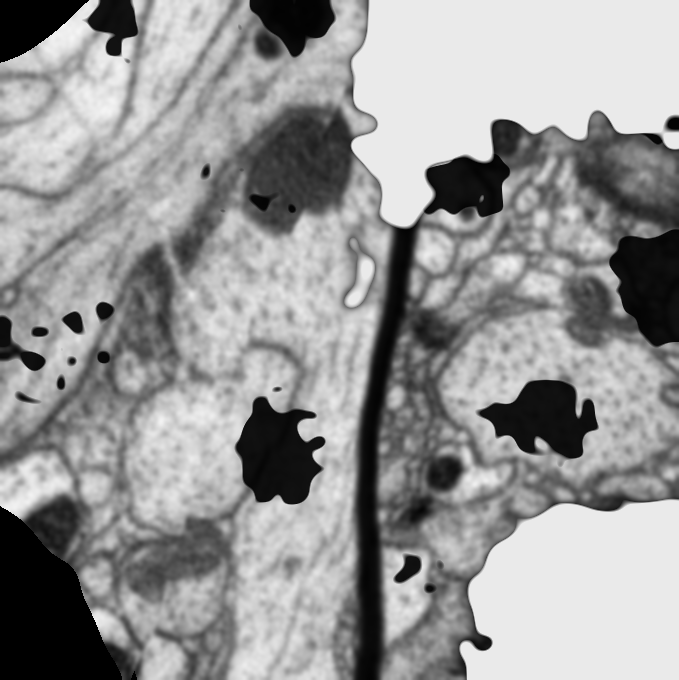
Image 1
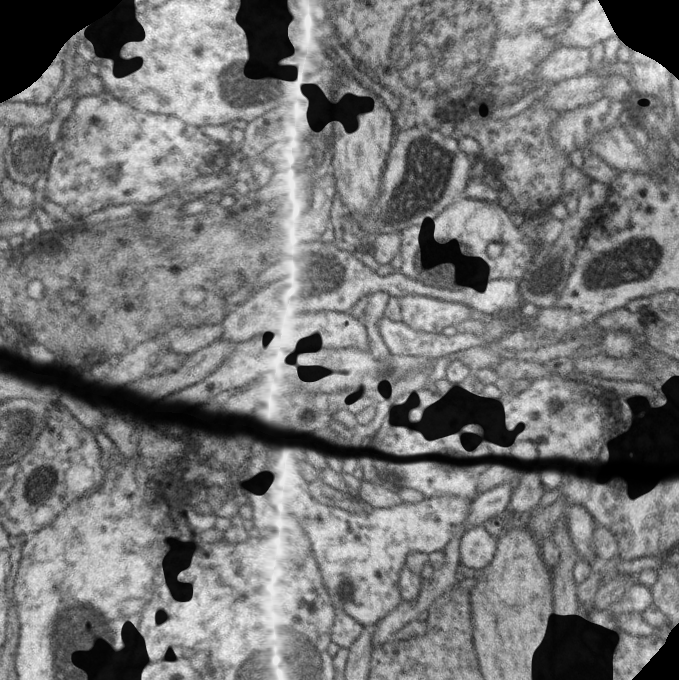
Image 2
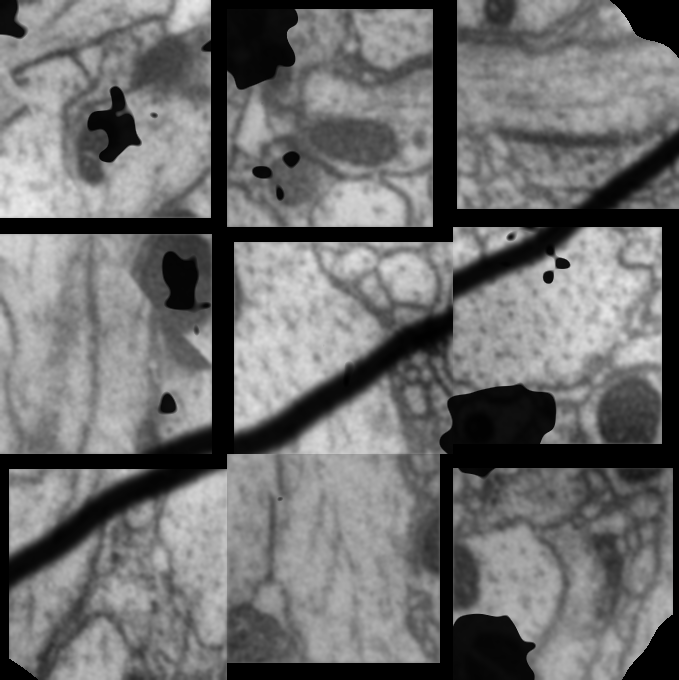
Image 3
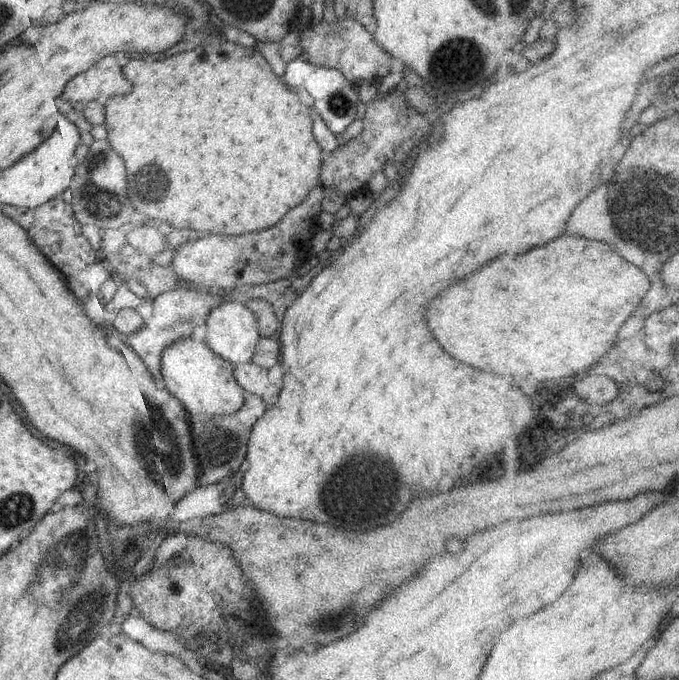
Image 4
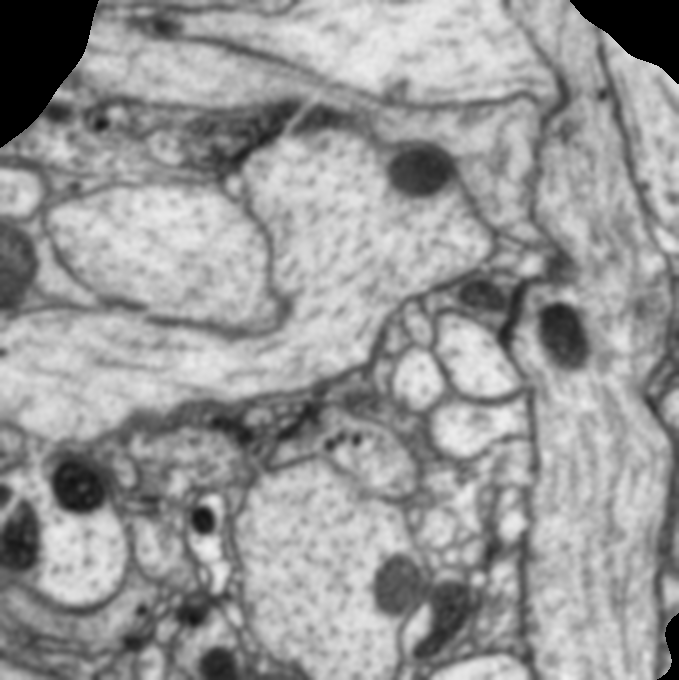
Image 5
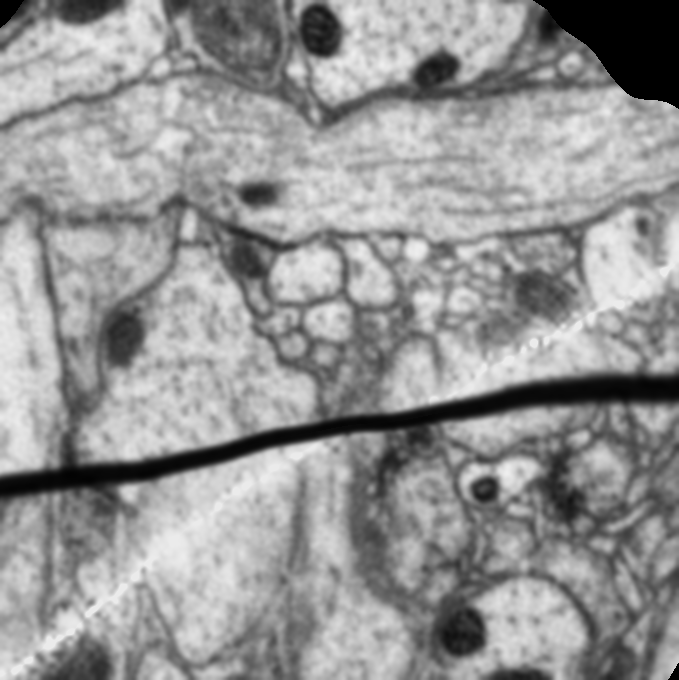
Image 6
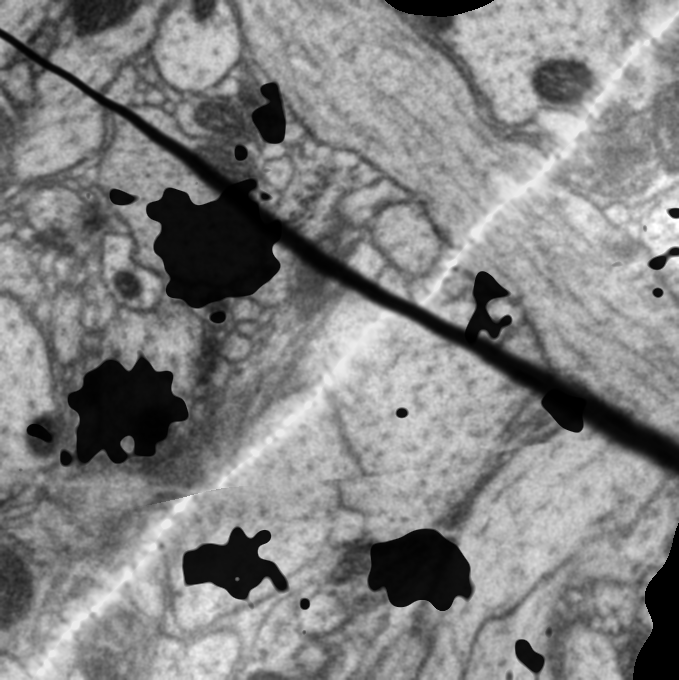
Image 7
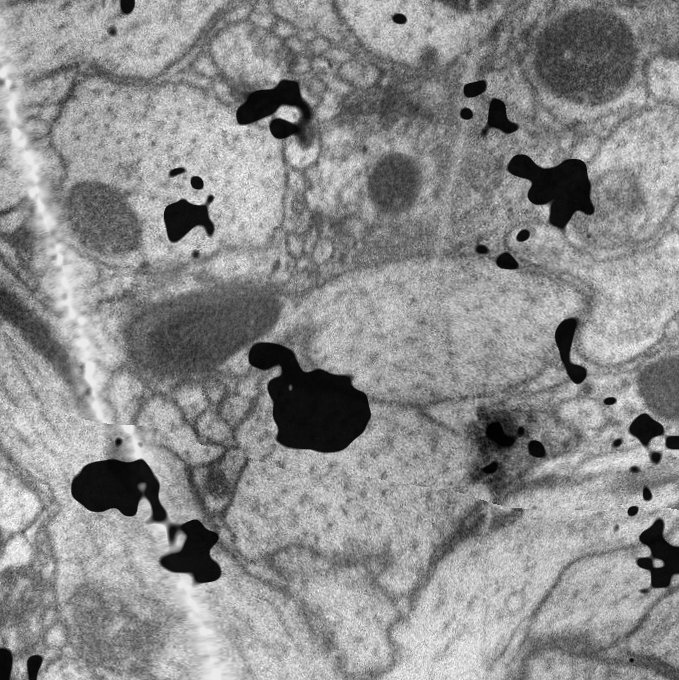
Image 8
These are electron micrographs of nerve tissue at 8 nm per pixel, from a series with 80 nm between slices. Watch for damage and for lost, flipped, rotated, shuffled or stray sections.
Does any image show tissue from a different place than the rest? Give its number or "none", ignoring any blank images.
2

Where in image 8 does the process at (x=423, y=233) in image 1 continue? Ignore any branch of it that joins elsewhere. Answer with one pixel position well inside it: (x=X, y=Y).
(x=191, y=397)

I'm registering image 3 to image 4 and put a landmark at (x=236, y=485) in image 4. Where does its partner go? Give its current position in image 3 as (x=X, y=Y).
(x=244, y=173)

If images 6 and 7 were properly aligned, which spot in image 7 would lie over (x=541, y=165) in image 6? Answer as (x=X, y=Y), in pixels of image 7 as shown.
(x=304, y=27)

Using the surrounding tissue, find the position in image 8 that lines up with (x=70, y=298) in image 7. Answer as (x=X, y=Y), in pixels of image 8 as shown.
(x=329, y=75)

